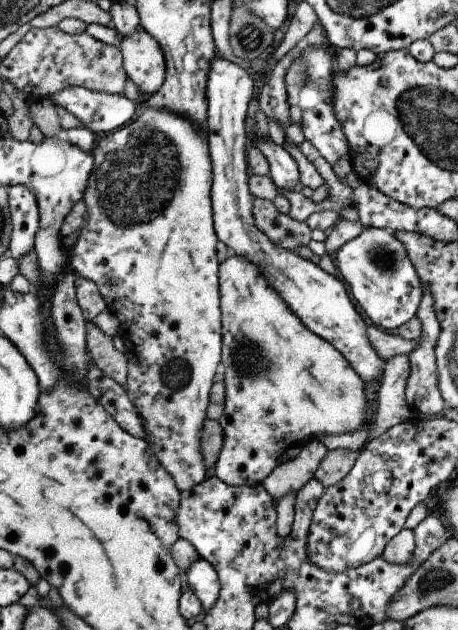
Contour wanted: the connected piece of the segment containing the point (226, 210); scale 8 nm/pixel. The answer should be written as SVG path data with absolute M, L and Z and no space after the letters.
M215 51L206 73L207 109L204 124L208 156L212 163L210 202L214 234L217 241L222 242L229 252L244 257L251 265L256 265L258 273L262 273L266 283L274 287L274 291L299 318L302 325L317 337L331 343L365 385L382 375L382 357L378 357L378 353L370 345L366 336L366 325L350 303L344 285L336 277L322 271L318 265L302 259L297 253L290 253L274 245L254 225L251 205L255 197L248 190L250 172L244 150L244 124L248 103L255 87L245 69L241 69L232 61L226 61L226 57L220 57L218 51Z

